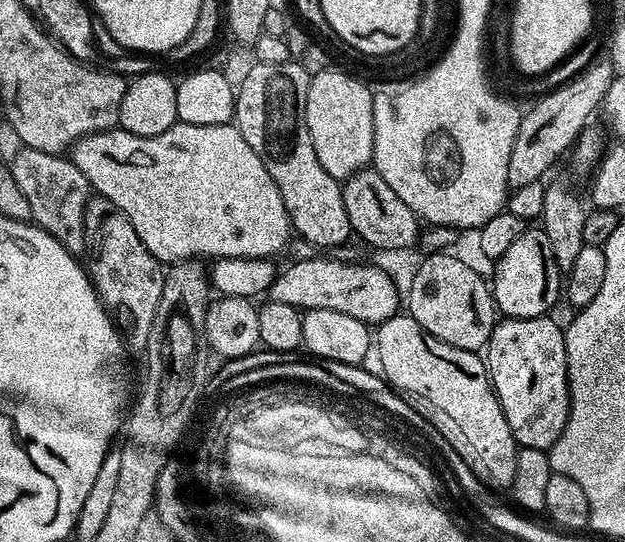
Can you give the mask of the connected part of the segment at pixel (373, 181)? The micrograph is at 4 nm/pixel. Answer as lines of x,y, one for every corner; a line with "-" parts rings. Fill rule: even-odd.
372,169
357,171
344,180
341,188
343,193
343,205
347,205
347,217
354,236
357,235
365,243
370,243
376,250
412,248
419,239
419,220
417,214
399,197
383,177

